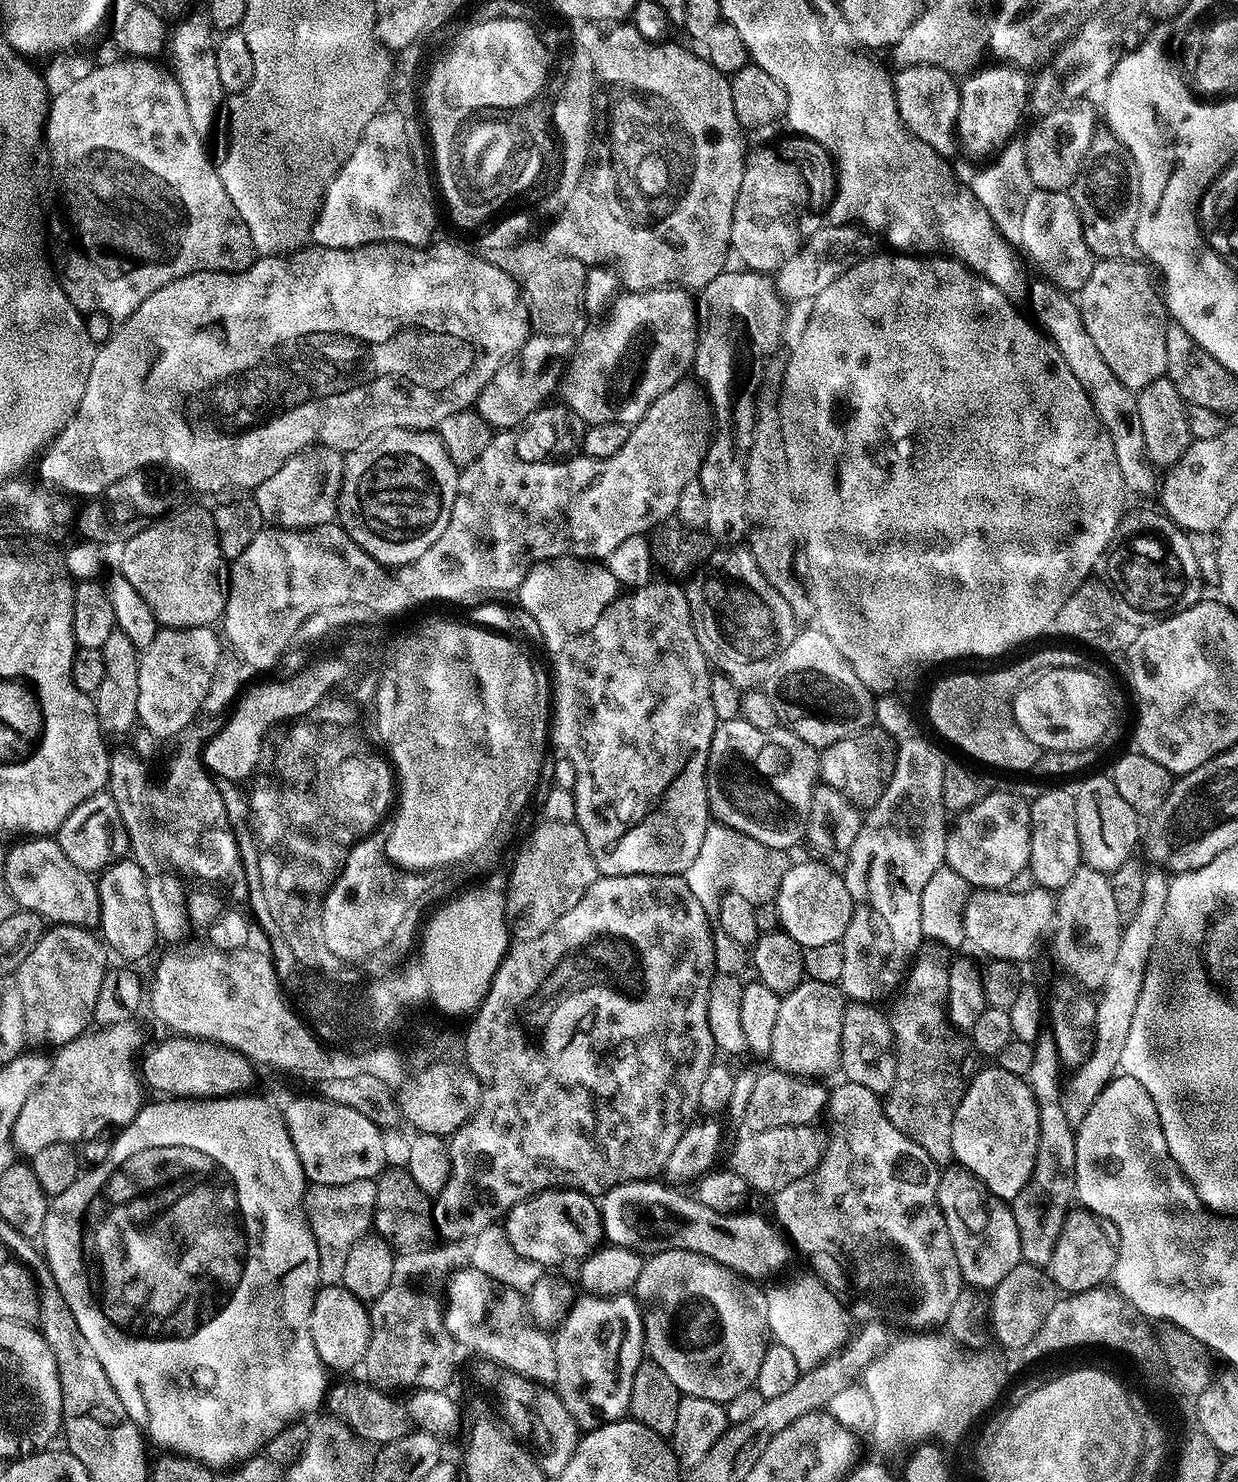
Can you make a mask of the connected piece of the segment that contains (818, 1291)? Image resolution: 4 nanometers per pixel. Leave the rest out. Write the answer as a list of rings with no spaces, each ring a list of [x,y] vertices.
[[[792,1280],[789,1284],[767,1289],[766,1299],[771,1339],[791,1350],[801,1370],[818,1367],[845,1347],[843,1344],[848,1340],[850,1313],[823,1284],[812,1280]]]

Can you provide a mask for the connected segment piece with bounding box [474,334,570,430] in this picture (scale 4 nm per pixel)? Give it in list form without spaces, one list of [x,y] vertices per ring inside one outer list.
[[[539,334],[529,335],[527,342],[513,354],[508,361],[501,366],[494,374],[494,378],[490,378],[490,382],[486,382],[486,386],[478,394],[474,411],[479,415],[489,429],[492,430],[516,430],[532,411],[545,403],[544,395],[548,392],[548,380],[544,375],[548,372],[548,367],[552,364],[555,356],[567,357],[570,352],[570,342],[568,336],[541,336]]]

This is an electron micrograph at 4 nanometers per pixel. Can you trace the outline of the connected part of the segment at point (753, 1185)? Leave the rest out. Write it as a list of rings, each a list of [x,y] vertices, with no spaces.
[[[796,1125],[794,1127],[772,1127],[770,1130],[743,1133],[743,1137],[733,1148],[730,1154],[729,1167],[746,1180],[749,1189],[773,1196],[778,1190],[797,1181],[813,1171],[818,1163],[820,1145],[818,1146],[818,1134],[813,1125]]]

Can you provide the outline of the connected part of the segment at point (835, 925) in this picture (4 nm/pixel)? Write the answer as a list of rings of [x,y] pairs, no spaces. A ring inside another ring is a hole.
[[[807,858],[801,864],[792,862],[785,867],[774,901],[780,928],[803,949],[843,941],[852,917],[852,899],[843,875],[813,859],[816,858]]]

